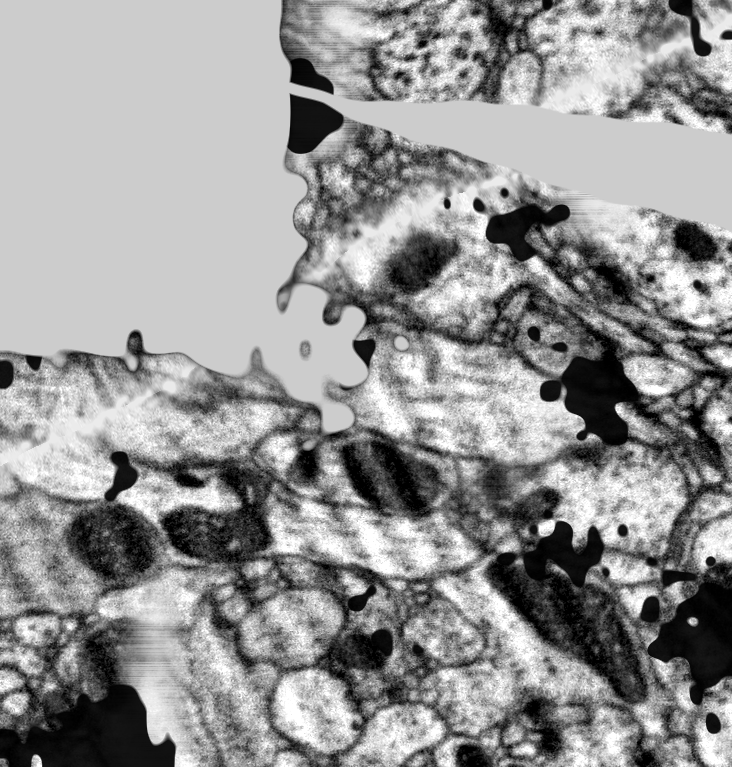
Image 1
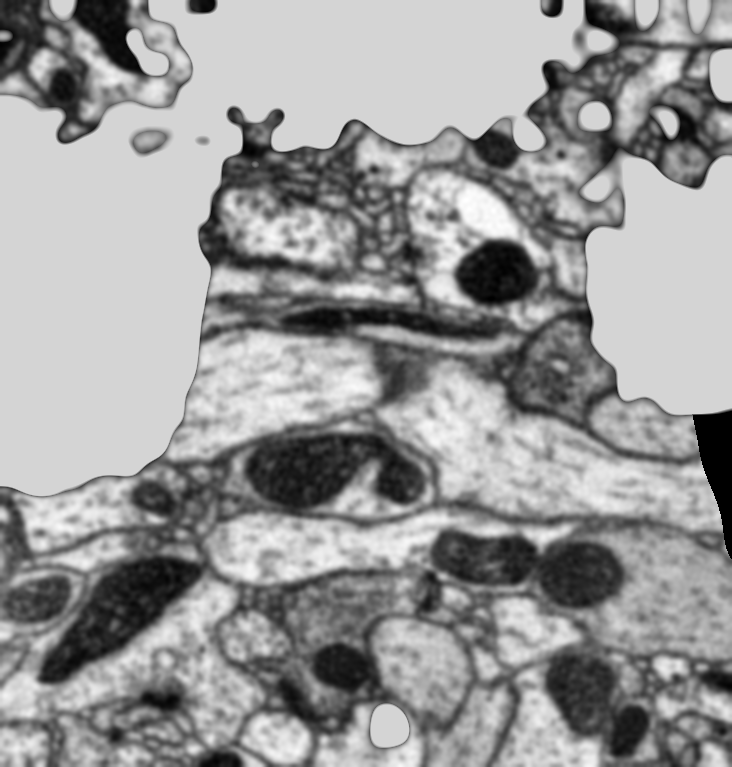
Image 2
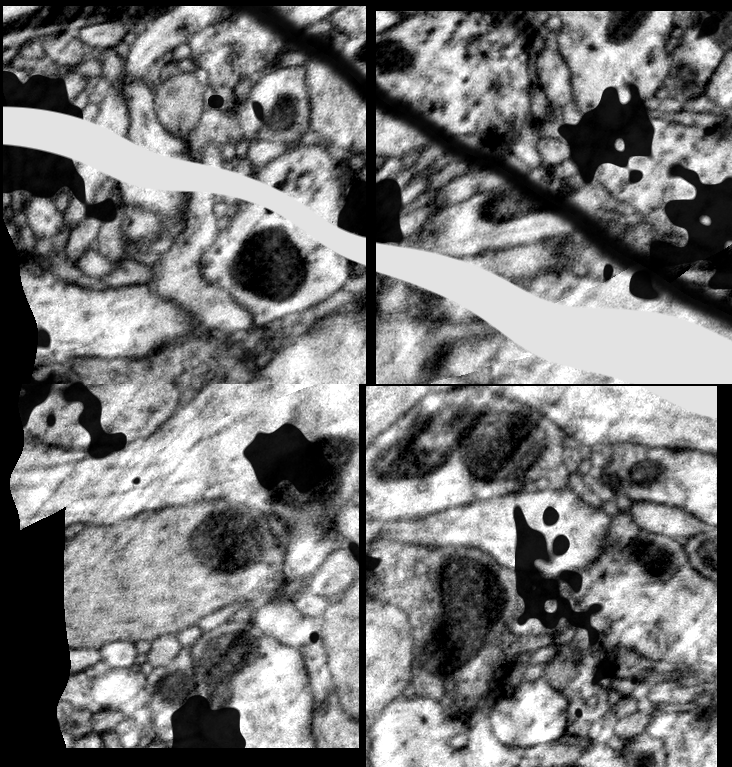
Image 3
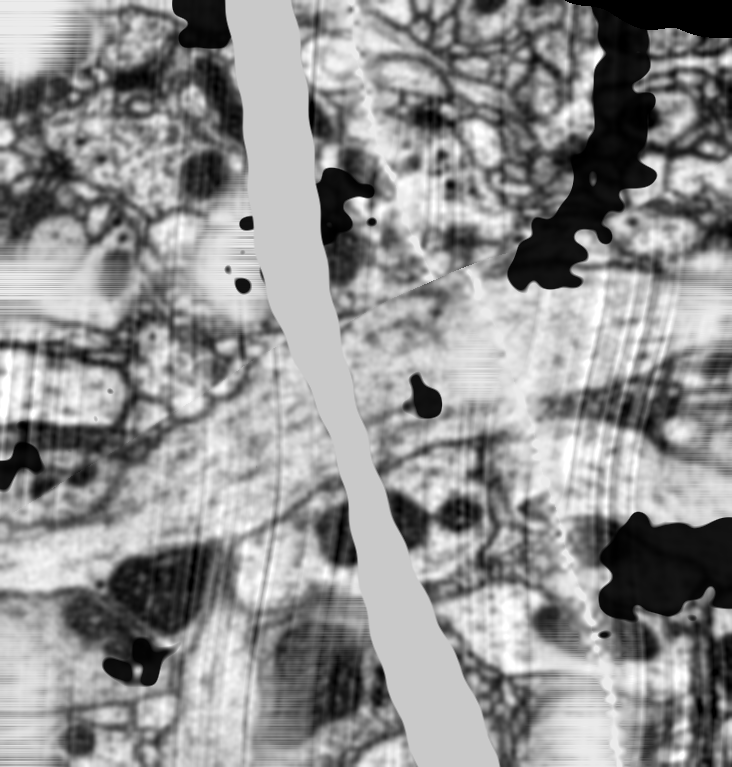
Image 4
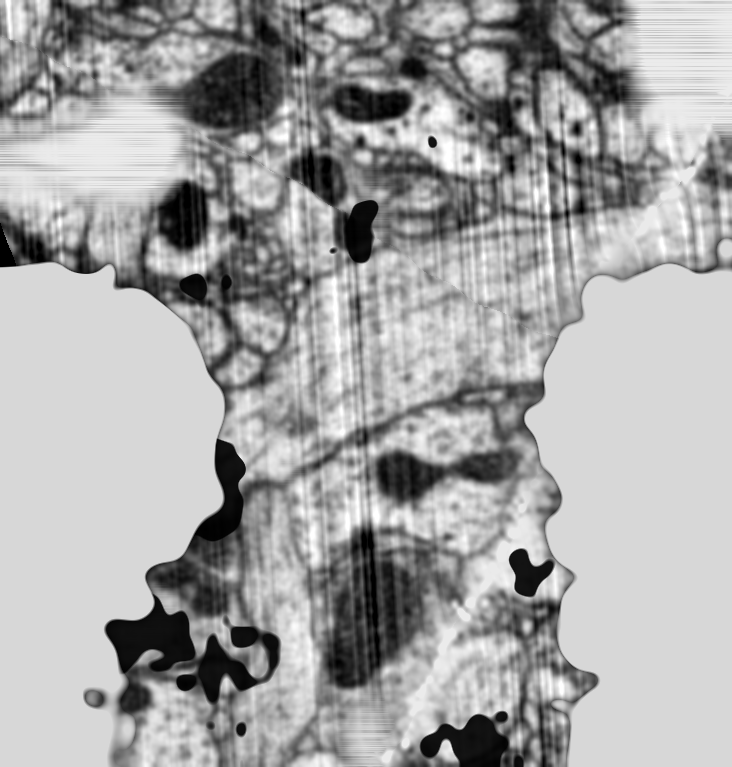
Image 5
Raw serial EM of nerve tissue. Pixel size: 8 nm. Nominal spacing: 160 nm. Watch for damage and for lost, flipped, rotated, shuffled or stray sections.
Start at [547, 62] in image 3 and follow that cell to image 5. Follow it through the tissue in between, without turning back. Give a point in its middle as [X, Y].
[485, 68]

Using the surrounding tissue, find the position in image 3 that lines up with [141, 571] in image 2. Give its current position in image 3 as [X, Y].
[644, 547]

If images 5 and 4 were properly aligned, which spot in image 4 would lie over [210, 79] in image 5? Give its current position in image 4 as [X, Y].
[187, 162]

